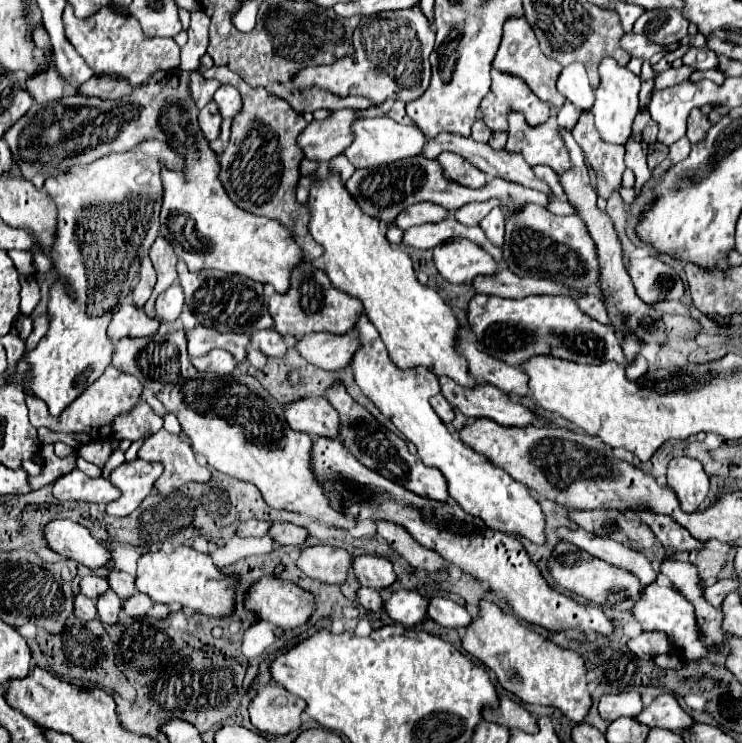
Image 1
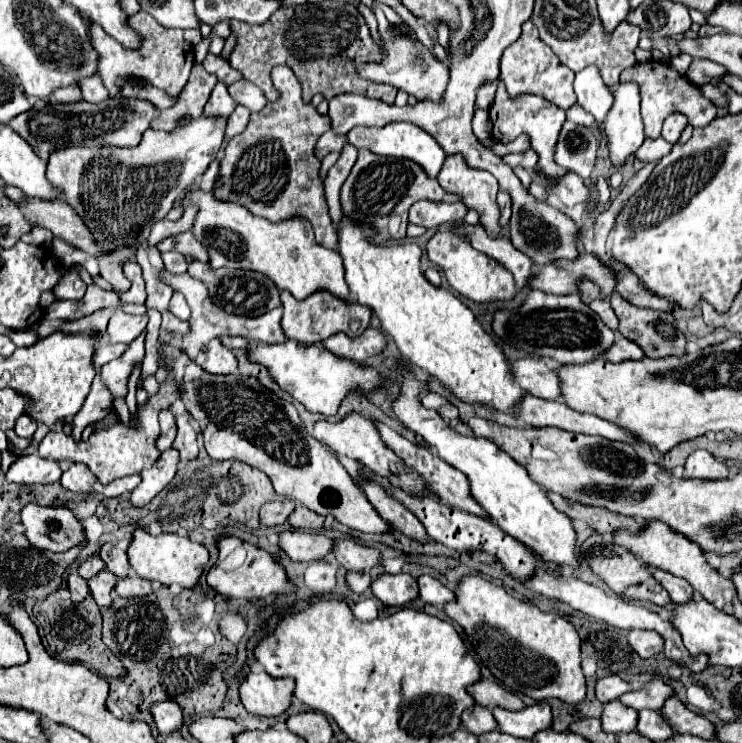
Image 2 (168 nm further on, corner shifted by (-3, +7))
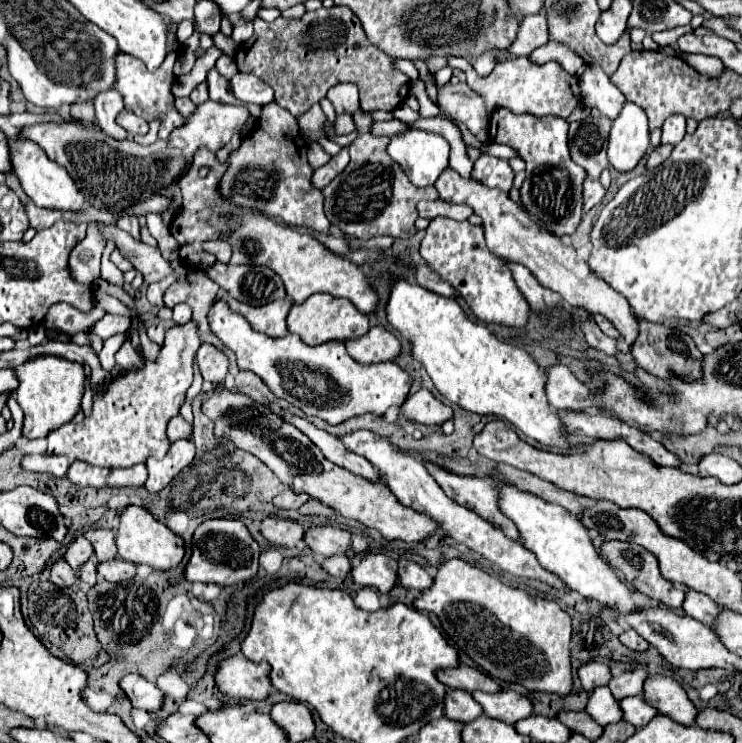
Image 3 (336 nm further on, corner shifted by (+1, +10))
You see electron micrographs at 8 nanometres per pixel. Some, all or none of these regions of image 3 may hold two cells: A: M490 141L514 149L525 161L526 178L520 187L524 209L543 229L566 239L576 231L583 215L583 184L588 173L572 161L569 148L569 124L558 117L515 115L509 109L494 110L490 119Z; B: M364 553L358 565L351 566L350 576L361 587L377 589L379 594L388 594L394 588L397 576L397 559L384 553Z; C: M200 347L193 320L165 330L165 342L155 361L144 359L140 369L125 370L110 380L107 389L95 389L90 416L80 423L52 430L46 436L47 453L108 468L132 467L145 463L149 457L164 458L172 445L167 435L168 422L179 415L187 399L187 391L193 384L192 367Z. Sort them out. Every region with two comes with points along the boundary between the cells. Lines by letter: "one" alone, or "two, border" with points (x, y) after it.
A: one
B: one
C: one

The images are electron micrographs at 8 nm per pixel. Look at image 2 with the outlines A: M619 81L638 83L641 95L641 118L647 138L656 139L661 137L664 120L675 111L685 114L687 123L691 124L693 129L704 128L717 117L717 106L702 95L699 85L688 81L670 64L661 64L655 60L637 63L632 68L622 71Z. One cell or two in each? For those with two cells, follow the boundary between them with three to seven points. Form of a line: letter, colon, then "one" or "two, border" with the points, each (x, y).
A: one

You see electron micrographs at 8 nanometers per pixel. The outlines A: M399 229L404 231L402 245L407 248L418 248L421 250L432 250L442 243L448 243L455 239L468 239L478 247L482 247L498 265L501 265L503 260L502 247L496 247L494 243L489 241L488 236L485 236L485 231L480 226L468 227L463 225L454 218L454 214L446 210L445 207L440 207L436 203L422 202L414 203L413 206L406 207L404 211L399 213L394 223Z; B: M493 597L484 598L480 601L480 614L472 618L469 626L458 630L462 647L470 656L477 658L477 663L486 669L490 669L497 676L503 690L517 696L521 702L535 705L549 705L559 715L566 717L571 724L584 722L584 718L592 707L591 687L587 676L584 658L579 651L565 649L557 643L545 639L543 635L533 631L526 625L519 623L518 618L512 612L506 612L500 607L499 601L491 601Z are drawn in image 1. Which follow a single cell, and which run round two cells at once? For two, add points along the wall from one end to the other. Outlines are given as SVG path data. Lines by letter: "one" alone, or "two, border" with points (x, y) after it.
A: two, border (451, 213), (438, 222), (427, 222), (411, 226), (404, 232)
B: one

